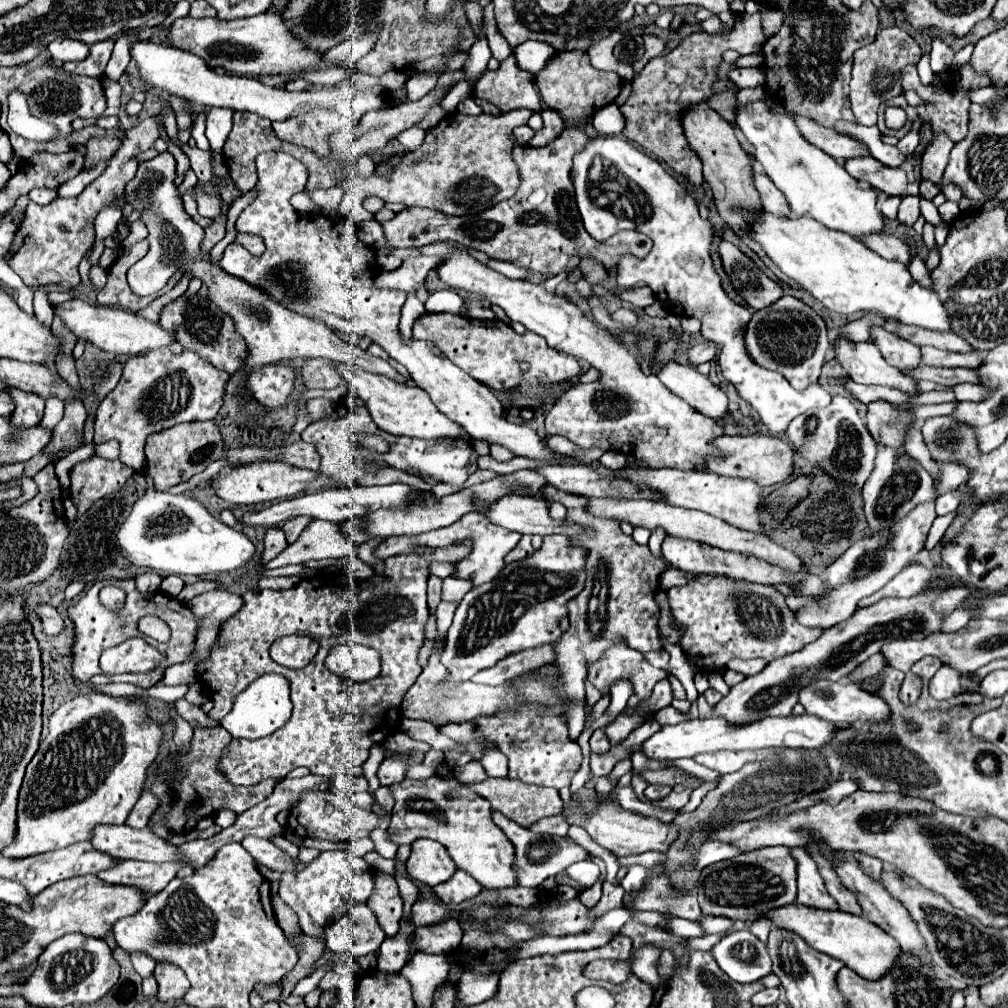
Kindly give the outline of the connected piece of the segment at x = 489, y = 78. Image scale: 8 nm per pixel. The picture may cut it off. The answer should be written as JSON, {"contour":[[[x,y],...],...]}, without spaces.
{"contour":[[[514,55],[506,57],[496,71],[486,71],[474,85],[472,97],[476,103],[478,91],[510,92],[506,97],[512,101],[512,107],[528,107],[534,113],[540,113],[540,97],[534,87],[534,73],[522,71]]]}

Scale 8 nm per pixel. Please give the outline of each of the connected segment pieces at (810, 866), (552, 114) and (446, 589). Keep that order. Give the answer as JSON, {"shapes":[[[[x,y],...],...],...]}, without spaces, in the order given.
{"shapes":[[[[802,847],[790,849],[798,861],[798,903],[816,909],[838,909],[838,903],[828,895],[824,881],[816,869],[816,863],[806,855]]],[[[542,109],[540,115],[542,115],[542,123],[544,125],[542,125],[540,131],[536,131],[536,135],[530,141],[534,147],[548,145],[548,141],[554,141],[554,137],[560,135],[560,129],[564,129],[564,121],[562,121],[562,117],[556,111]]],[[[446,577],[442,585],[442,599],[448,601],[460,601],[464,593],[472,589],[472,581],[468,579],[458,579],[458,577]]]]}

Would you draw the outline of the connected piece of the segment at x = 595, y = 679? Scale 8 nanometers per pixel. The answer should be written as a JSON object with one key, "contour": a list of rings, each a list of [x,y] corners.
{"contour":[[[624,641],[608,647],[602,657],[590,665],[588,669],[590,681],[600,689],[606,691],[616,679],[628,677],[634,683],[634,693],[628,701],[628,707],[636,707],[644,699],[650,697],[652,687],[668,677],[664,669],[656,669],[650,663],[646,663],[642,653],[636,653],[636,649],[628,647]]]}

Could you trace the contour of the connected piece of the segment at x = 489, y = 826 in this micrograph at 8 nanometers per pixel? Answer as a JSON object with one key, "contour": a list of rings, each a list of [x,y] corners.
{"contour":[[[430,777],[424,781],[414,781],[414,779],[404,779],[400,785],[390,787],[396,799],[394,811],[392,811],[392,823],[390,823],[390,837],[394,843],[412,843],[416,839],[432,839],[438,841],[446,847],[450,857],[456,861],[458,869],[466,871],[472,875],[484,889],[502,889],[502,887],[516,887],[518,877],[514,871],[514,845],[512,841],[500,831],[500,827],[492,821],[492,809],[488,801],[482,797],[476,797],[468,787],[462,787],[456,779],[440,779],[440,777]]]}

